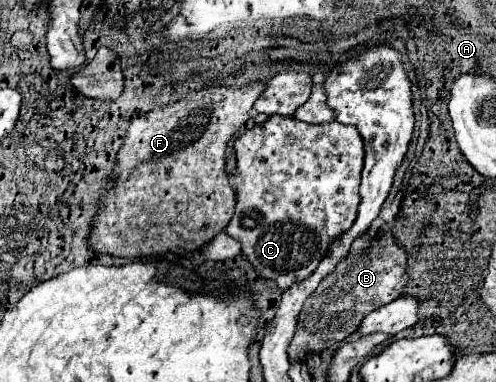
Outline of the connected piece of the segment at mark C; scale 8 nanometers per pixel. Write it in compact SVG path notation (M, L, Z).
M276 114L238 136L234 148L242 184L236 188L236 212L226 226L226 234L242 244L242 254L248 256L260 276L274 280L278 288L286 290L294 282L308 278L326 254L330 242L354 224L364 166L362 138L354 126L344 126L340 122L318 126L300 122L294 116Z

